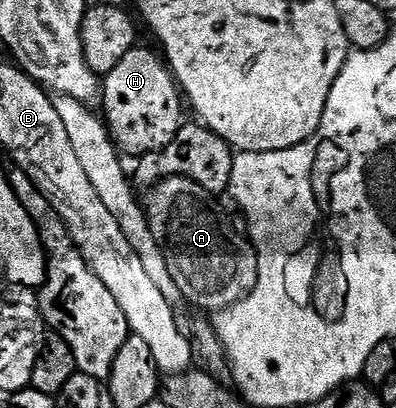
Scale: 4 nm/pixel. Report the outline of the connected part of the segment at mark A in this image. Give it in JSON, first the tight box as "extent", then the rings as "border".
{"extent":[144,178,257,312],"border":[[[162,178],[144,195],[151,232],[167,260],[167,272],[190,307],[216,312],[245,298],[257,283],[257,252],[248,237],[236,234],[217,207],[218,199],[190,178]]]}

